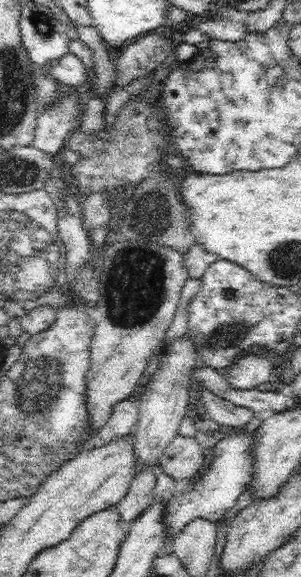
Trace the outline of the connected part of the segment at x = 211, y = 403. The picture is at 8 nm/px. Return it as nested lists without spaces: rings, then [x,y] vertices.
[[[201,387],[201,399],[204,401],[205,412],[212,418],[212,425],[233,426],[234,429],[244,429],[246,424],[256,416],[253,410],[236,406],[229,400],[214,395]]]

